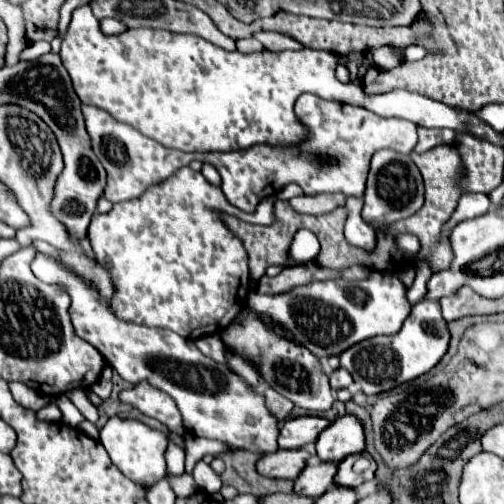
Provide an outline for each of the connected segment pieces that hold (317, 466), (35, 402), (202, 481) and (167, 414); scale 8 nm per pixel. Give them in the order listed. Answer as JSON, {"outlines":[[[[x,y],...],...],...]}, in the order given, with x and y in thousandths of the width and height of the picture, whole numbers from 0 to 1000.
{"outlines":[[[[631,915],[623,923],[611,923],[599,935],[599,942],[587,950],[583,974],[591,982],[607,982],[607,986],[635,986],[663,958],[667,935],[671,935],[671,915],[667,919],[663,915]]],[[[20,760],[20,780],[40,804],[48,804],[56,812],[67,812],[67,815],[75,815],[75,812],[83,812],[99,800],[95,784],[83,784],[75,776],[67,776],[63,768],[48,764],[48,760]]],[[[403,913],[389,921],[381,942],[389,962],[393,962],[393,970],[401,970],[401,974],[417,974],[417,982],[440,966],[440,950],[437,950],[437,942],[427,938],[419,925]]],[[[278,760],[258,776],[242,776],[238,792],[246,800],[258,800],[262,808],[278,812],[286,823],[313,831],[317,839],[325,839],[329,847],[337,847],[341,855],[349,855],[357,863],[369,855],[361,847],[361,831],[357,831],[353,808],[345,808],[345,796],[329,780],[302,772],[294,760]]]]}

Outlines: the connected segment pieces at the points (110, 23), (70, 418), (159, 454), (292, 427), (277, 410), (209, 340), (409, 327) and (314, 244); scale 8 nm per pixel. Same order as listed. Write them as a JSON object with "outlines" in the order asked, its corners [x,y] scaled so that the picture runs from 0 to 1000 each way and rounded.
{"outlines":[[[[206,38],[202,42],[202,62],[210,69],[234,69],[234,65],[250,62],[250,50],[242,42],[234,42],[234,38]]],[[[115,784],[111,788],[111,800],[115,800],[115,808],[119,808],[119,815],[123,815],[123,835],[127,839],[135,839],[135,843],[155,843],[159,835],[167,835],[167,827],[163,827],[163,819],[139,800],[139,792],[131,788],[131,784]]],[[[234,823],[218,827],[214,839],[206,843],[206,851],[198,855],[198,879],[214,895],[222,919],[254,950],[262,950],[266,958],[274,958],[282,966],[306,962],[310,954],[317,954],[329,942],[325,895],[329,895],[329,883],[333,883],[333,867],[321,855],[286,843],[282,835],[270,835],[270,831],[238,831]]],[[[611,823],[611,827],[591,827],[591,831],[567,831],[560,839],[560,855],[552,867],[552,887],[556,891],[595,891],[607,883],[627,879],[631,863],[655,843],[651,831]]],[[[538,768],[524,776],[524,786],[532,812],[552,833],[565,833],[575,823],[583,808],[575,794],[544,776]]],[[[435,663],[403,667],[397,673],[389,673],[385,681],[401,702],[421,710],[431,720],[446,722],[454,734],[462,736],[448,718],[444,683],[440,681]]],[[[833,597],[817,609],[798,653],[782,665],[750,665],[698,685],[675,704],[675,724],[702,748],[726,784],[774,776],[786,764],[849,740],[885,700],[893,677],[889,641],[877,633],[869,597]]],[[[595,454],[583,466],[575,506],[583,506],[583,514],[603,526],[603,522],[611,522],[623,510],[623,502],[631,502],[631,494],[635,494],[635,482],[623,470],[623,462],[611,458],[611,454]]]]}

